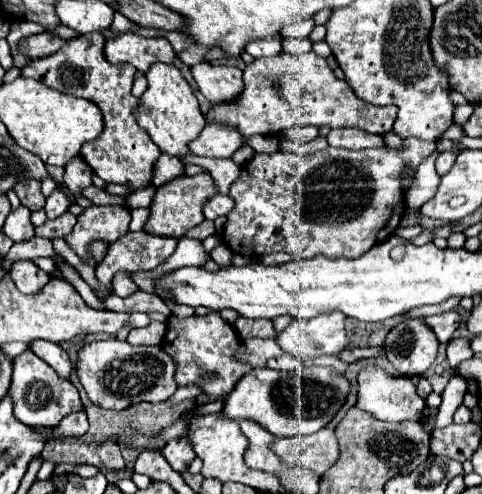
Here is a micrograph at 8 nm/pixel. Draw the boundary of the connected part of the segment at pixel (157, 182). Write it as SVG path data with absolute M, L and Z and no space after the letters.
M161 154L157 160L159 160L159 162L155 164L155 170L153 170L153 186L155 186L155 188L159 188L159 186L163 186L165 182L181 176L183 170L185 170L185 168L183 168L183 162L177 160L177 158L173 158L173 156Z

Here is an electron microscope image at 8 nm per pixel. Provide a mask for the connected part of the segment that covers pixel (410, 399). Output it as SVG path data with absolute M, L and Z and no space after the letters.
M367 366L367 368L361 370L361 374L359 374L359 400L357 400L357 408L369 412L377 420L385 420L385 422L413 420L413 422L419 422L425 406L425 400L417 394L417 386L413 384L413 380L389 376L379 366Z

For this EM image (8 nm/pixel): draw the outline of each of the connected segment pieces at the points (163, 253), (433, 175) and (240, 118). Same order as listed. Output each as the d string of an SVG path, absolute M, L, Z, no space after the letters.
M127 232L121 240L117 240L117 242L113 242L113 246L109 246L109 252L107 252L105 260L95 266L95 278L97 278L100 284L98 289L94 290L95 295L100 301L103 301L112 293L111 281L113 274L123 270L123 266L129 272L153 270L153 268L163 264L173 254L175 246L177 246L175 238L157 238L153 234L147 234L147 232Z
M435 150L429 158L425 158L415 172L415 180L411 184L411 188L405 194L405 204L407 208L419 208L421 204L425 204L425 200L429 200L437 186L439 186L439 174L435 170L435 160L439 156L439 150Z
M281 52L279 56L259 58L243 72L245 90L237 102L213 106L205 116L209 122L235 126L245 138L263 134L273 136L293 126L329 126L329 128L361 128L373 134L393 130L397 106L373 106L361 102L345 80L335 78L325 58L307 52L301 58Z

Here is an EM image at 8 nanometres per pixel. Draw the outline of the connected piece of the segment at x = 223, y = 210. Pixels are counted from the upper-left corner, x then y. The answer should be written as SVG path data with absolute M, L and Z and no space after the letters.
M215 194L213 198L209 198L203 206L203 216L207 220L215 220L217 216L223 216L223 214L229 214L233 210L233 200L229 196L221 196L221 194Z

